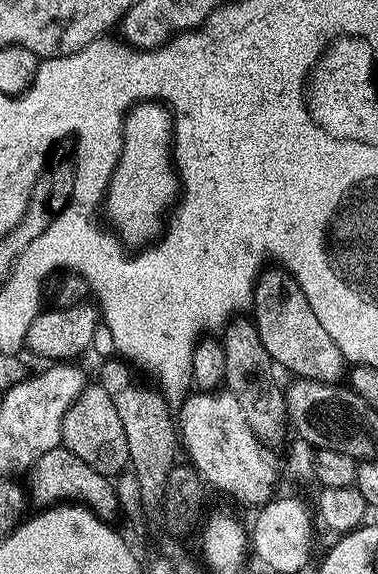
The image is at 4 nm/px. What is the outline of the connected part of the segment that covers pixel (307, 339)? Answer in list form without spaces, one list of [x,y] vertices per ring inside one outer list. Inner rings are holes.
[[[277,266],[259,273],[253,297],[253,323],[261,334],[261,346],[269,358],[295,378],[316,380],[322,384],[339,384],[348,375],[349,361],[343,357],[337,342],[329,338],[329,330],[321,326],[317,314],[309,306],[305,294],[295,277],[287,275]]]

